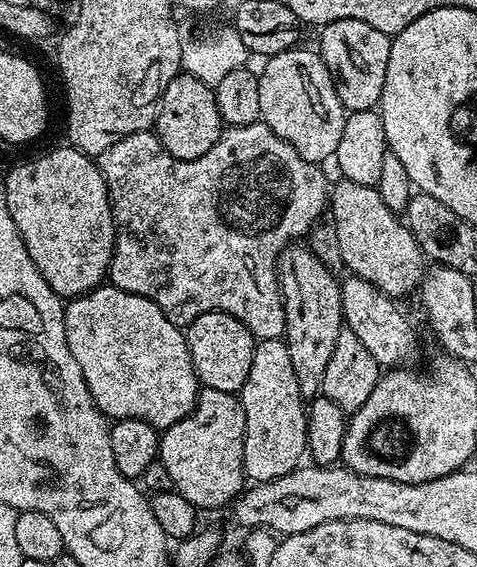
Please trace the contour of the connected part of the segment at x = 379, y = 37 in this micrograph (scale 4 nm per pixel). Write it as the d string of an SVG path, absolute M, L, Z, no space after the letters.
M363 20L328 22L320 27L319 34L319 53L333 77L341 105L349 112L374 109L381 100L383 80L387 80L387 60L391 56L393 38Z

